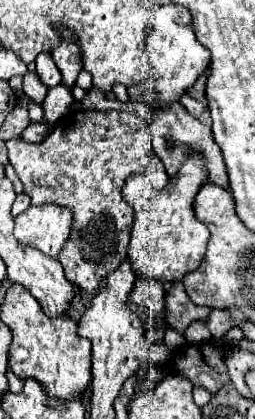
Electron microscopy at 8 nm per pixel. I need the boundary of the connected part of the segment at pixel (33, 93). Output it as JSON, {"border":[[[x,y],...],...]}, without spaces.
{"border":[[[26,73],[24,75],[24,93],[36,101],[36,103],[42,103],[44,101],[44,95],[48,93],[48,89],[40,83],[38,75],[36,73]]]}

